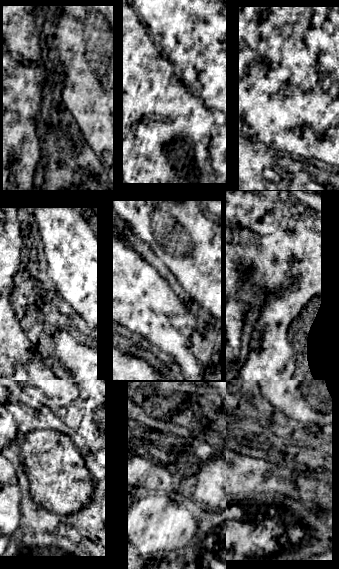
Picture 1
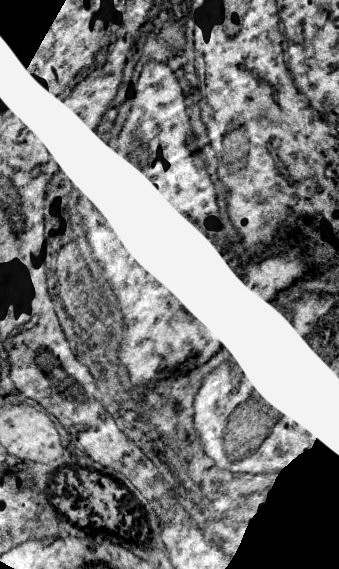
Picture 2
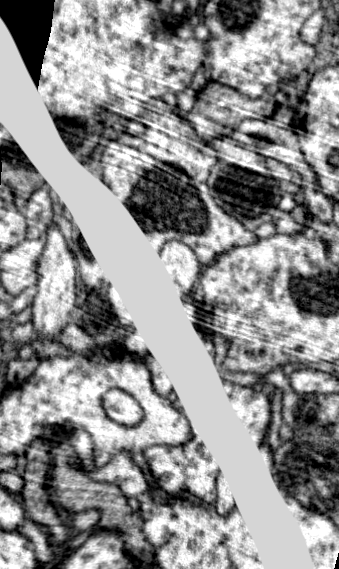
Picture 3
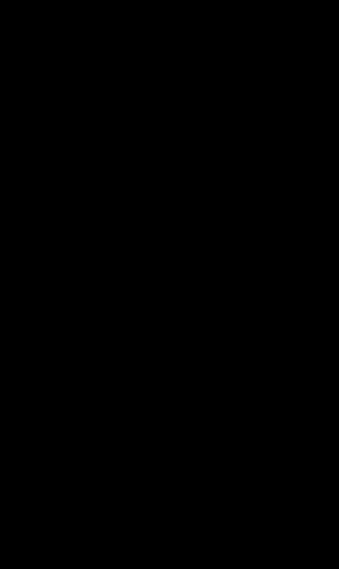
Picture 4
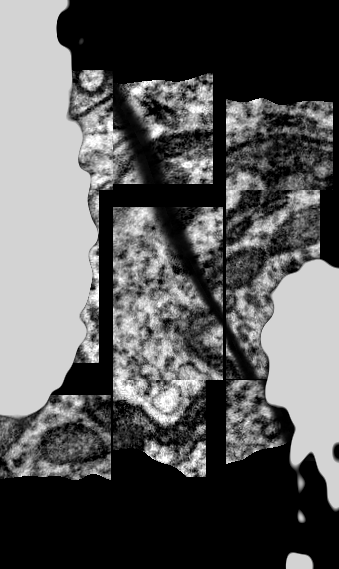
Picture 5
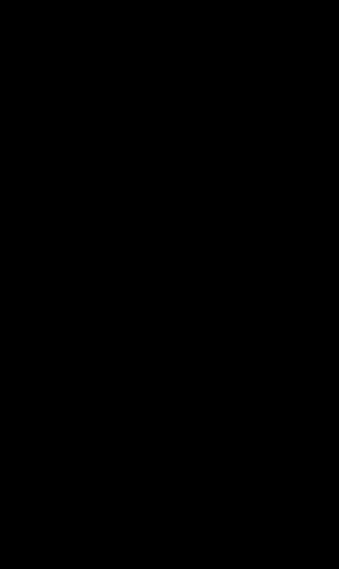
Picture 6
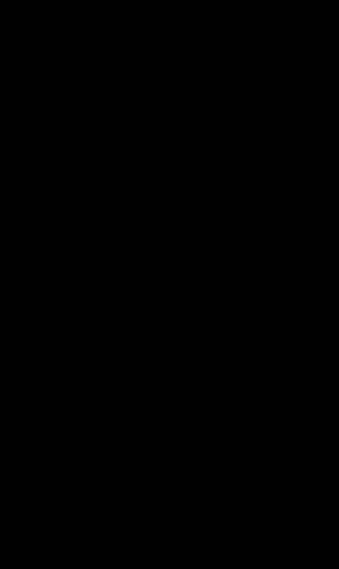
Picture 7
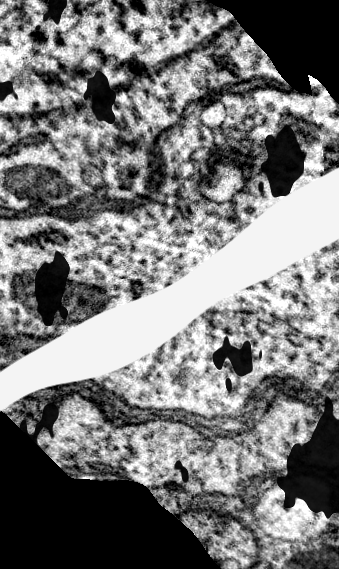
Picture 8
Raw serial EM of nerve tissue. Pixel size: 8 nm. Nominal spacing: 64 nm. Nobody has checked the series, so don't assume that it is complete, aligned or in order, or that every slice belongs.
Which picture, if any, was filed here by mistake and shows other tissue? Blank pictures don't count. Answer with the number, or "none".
3

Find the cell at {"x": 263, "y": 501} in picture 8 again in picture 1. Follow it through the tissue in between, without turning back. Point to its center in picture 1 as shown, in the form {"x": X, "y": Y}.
{"x": 158, "y": 522}

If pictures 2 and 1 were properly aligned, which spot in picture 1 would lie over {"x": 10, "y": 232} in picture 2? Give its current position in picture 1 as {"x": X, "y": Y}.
{"x": 7, "y": 365}

